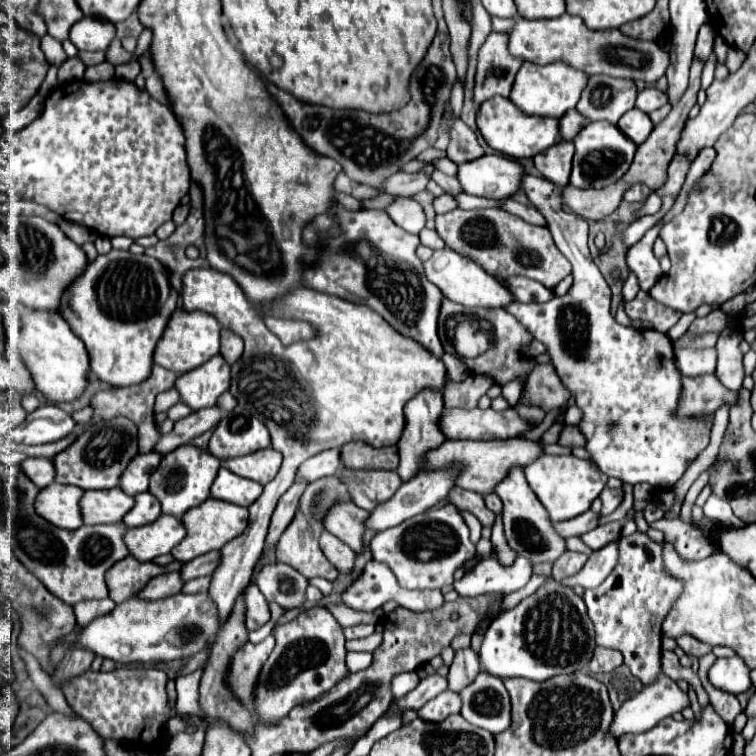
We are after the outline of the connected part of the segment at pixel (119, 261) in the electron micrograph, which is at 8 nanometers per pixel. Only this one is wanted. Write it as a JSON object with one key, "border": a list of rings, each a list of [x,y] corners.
{"border":[[[111,250],[109,254],[97,256],[87,264],[85,274],[77,278],[65,292],[65,300],[61,304],[61,316],[69,322],[71,330],[85,342],[91,358],[91,372],[111,384],[111,386],[133,386],[141,384],[151,376],[153,370],[153,352],[157,342],[161,340],[173,310],[179,306],[179,292],[169,284],[167,270],[161,262],[151,256],[133,256],[125,250]]]}

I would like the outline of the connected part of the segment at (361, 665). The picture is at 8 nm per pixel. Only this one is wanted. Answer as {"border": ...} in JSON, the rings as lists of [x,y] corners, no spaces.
{"border":[[[349,652],[347,654],[347,666],[351,672],[359,672],[369,668],[373,662],[373,654],[371,652]]]}

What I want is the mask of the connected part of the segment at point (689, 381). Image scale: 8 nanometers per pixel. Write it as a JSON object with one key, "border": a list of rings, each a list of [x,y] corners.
{"border":[[[705,374],[699,378],[685,378],[685,398],[681,398],[681,414],[715,414],[717,408],[727,404],[729,408],[739,402],[739,392],[725,388],[715,374]]]}

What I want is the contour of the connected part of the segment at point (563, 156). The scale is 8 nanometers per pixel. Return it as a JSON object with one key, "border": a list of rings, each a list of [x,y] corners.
{"border":[[[559,142],[557,146],[537,154],[533,160],[535,160],[535,168],[549,182],[563,188],[569,184],[571,158],[573,158],[573,142]]]}

